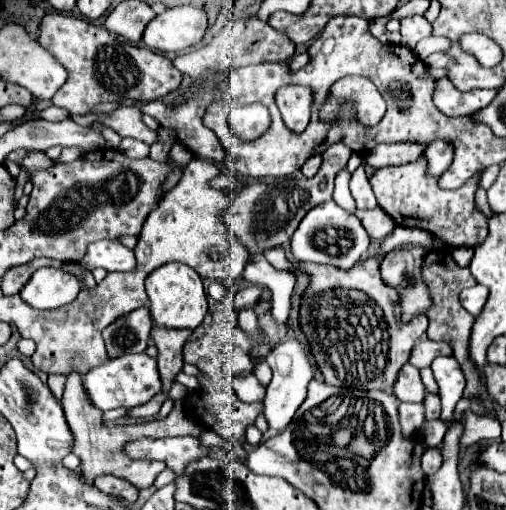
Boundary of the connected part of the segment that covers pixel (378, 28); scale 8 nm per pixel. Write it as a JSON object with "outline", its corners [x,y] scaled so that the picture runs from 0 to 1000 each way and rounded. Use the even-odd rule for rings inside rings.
{"outline":[[[741,37],[741,41],[733,45],[733,65],[759,86],[791,86],[792,75],[761,71],[761,45],[765,45],[765,37],[761,37],[761,41],[757,41],[757,37],[749,37],[749,41]]]}

